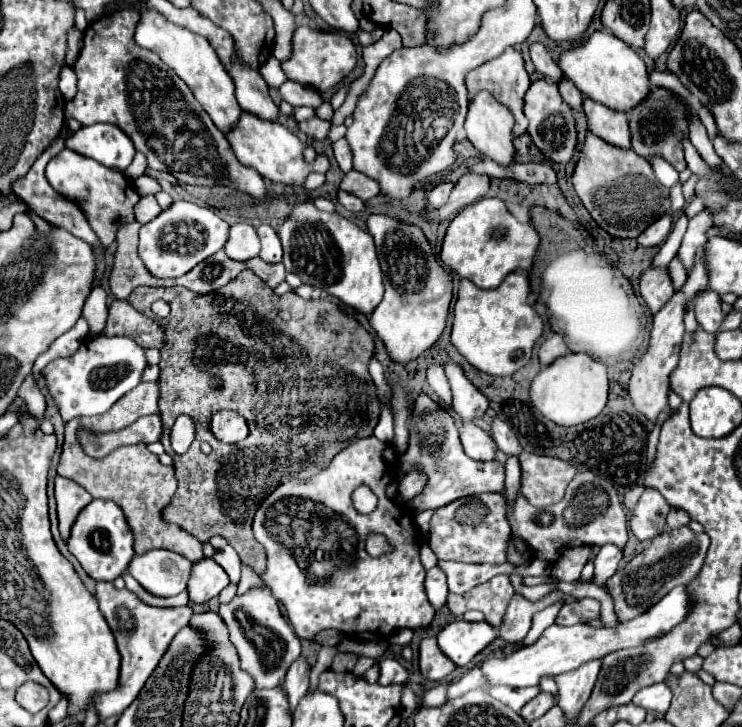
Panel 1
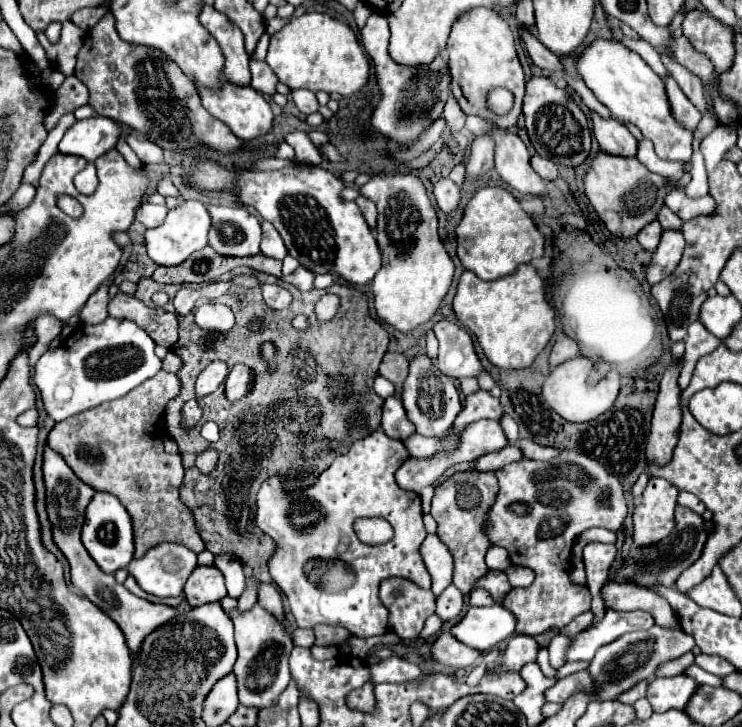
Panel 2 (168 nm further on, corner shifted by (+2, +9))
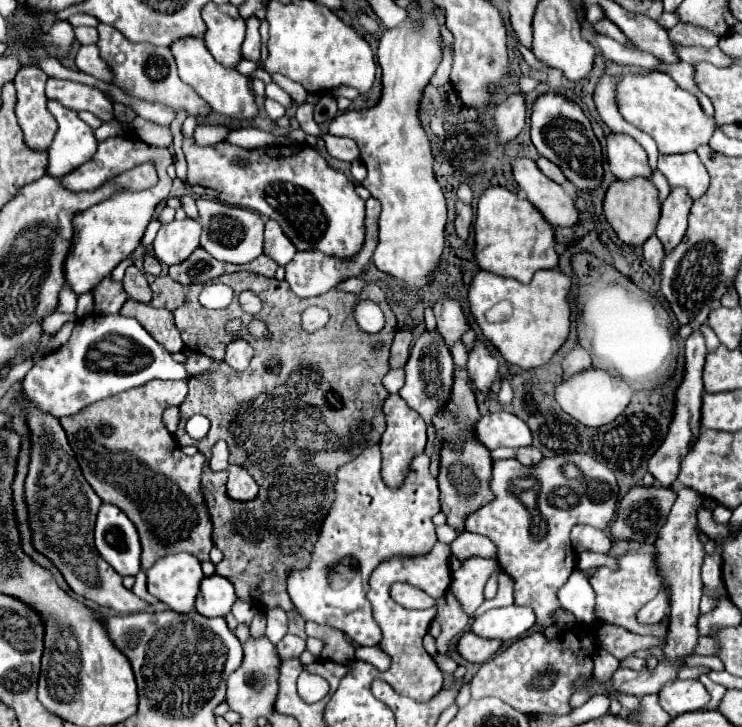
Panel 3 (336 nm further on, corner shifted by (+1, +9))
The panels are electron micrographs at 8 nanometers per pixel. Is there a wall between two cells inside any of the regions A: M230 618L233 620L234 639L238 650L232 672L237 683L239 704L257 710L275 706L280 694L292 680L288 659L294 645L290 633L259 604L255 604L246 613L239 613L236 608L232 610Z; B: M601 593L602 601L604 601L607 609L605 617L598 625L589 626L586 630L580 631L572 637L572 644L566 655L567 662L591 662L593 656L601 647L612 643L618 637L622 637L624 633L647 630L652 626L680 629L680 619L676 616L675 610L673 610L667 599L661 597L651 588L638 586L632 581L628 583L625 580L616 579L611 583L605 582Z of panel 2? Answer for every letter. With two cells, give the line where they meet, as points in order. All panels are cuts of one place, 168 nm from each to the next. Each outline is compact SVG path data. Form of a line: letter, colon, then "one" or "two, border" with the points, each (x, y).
A: one
B: two, border (607, 609), (623, 611), (644, 609), (651, 615), (654, 625)

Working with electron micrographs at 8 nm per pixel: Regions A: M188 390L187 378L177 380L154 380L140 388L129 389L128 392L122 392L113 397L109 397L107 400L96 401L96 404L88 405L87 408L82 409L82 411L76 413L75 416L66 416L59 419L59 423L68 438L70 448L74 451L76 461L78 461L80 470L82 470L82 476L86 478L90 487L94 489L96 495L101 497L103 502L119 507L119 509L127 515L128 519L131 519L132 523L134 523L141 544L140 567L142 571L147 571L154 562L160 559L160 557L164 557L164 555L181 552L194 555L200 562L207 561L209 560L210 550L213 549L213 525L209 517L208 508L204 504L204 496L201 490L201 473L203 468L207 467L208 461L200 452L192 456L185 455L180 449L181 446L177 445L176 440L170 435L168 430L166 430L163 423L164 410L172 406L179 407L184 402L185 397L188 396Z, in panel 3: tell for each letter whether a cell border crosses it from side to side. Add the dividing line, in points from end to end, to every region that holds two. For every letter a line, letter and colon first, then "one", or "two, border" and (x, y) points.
A: one

